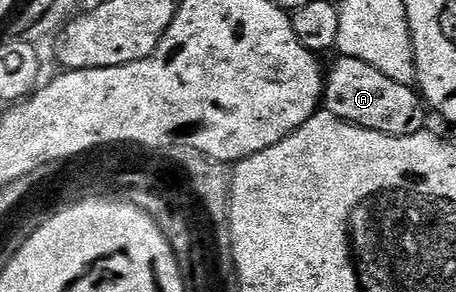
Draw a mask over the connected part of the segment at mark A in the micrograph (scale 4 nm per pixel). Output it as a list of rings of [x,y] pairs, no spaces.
[[[341,55],[340,61],[326,72],[324,82],[323,111],[334,114],[348,124],[356,124],[366,130],[381,132],[387,136],[413,136],[425,131],[424,124],[430,117],[419,91],[413,85],[396,82],[353,56]]]

